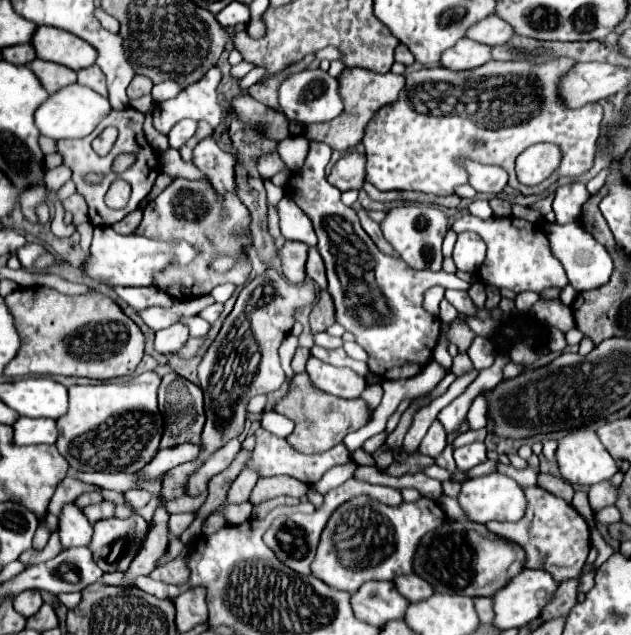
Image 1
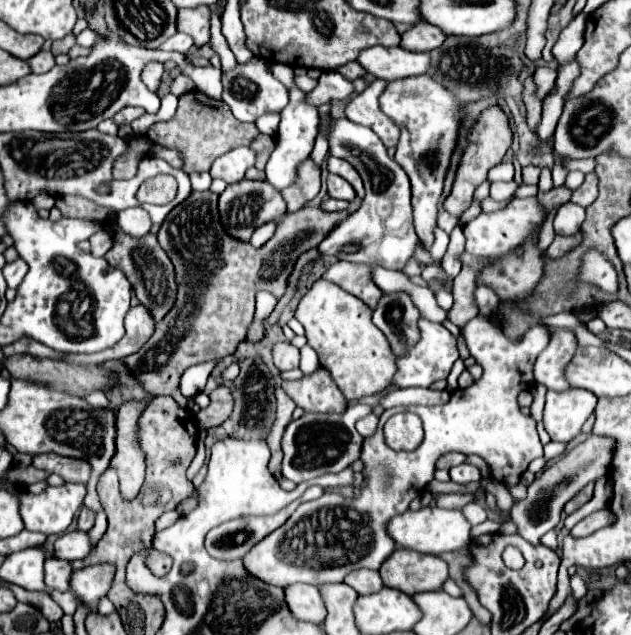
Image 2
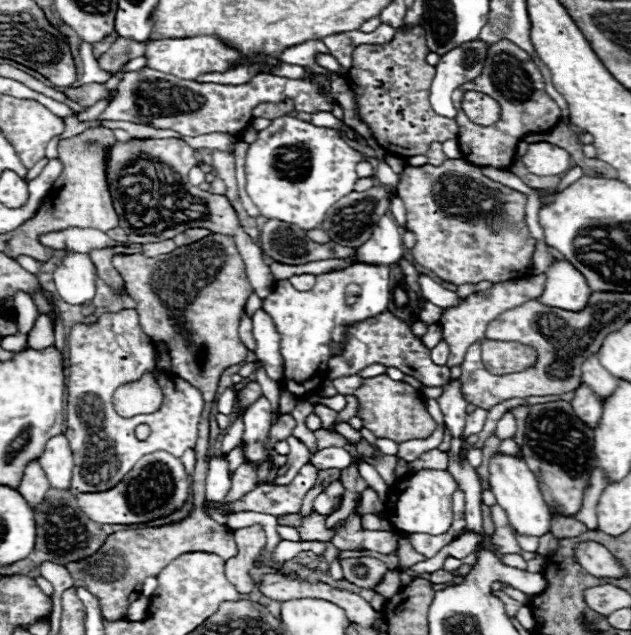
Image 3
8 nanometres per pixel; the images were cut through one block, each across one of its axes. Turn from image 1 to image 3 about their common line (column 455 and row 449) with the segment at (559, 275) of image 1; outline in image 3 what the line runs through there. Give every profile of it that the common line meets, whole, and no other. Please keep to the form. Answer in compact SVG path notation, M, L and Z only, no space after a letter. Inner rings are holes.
M238 418L228 430L226 430L226 436L224 436L224 440L222 440L222 452L224 454L228 454L238 442L240 442L240 434L244 432L244 422L242 422L242 418Z

